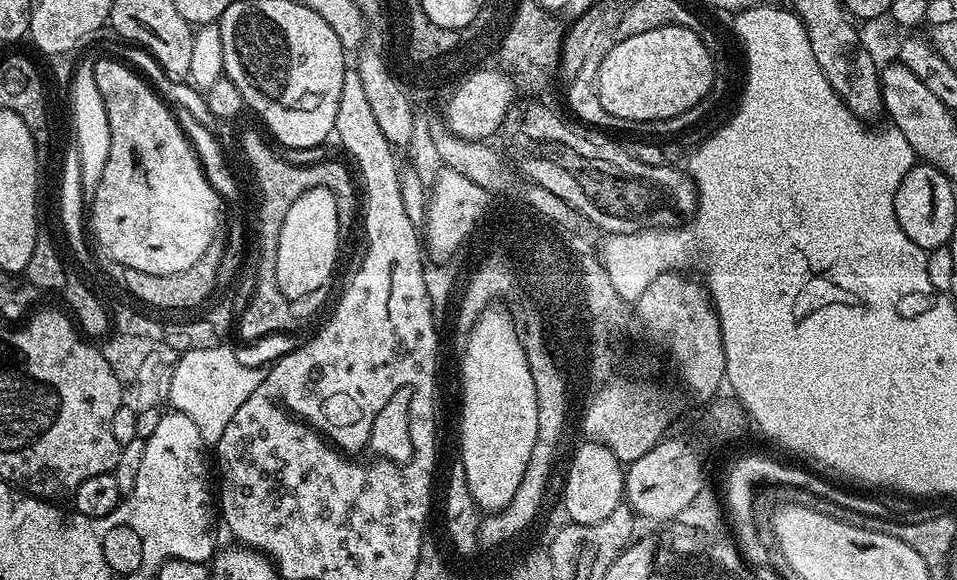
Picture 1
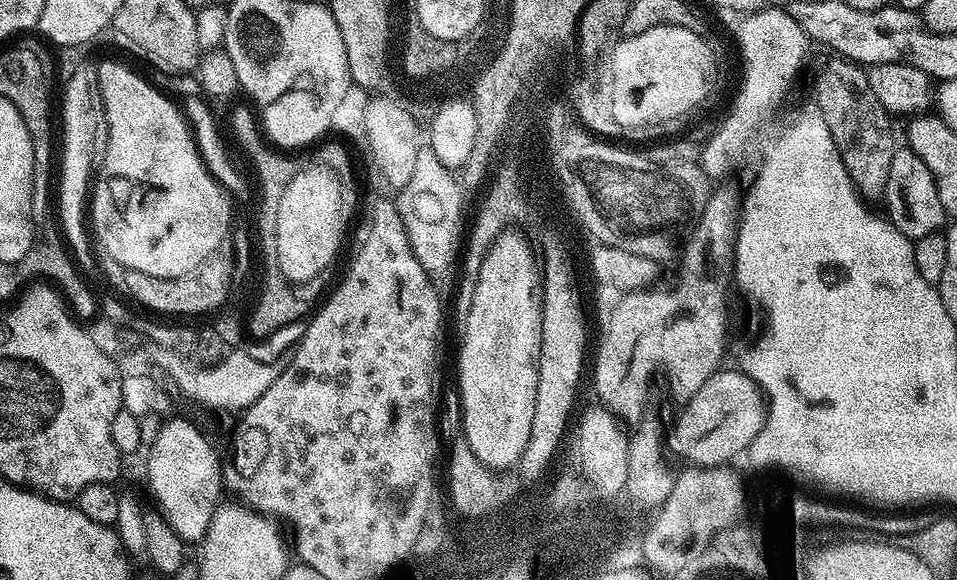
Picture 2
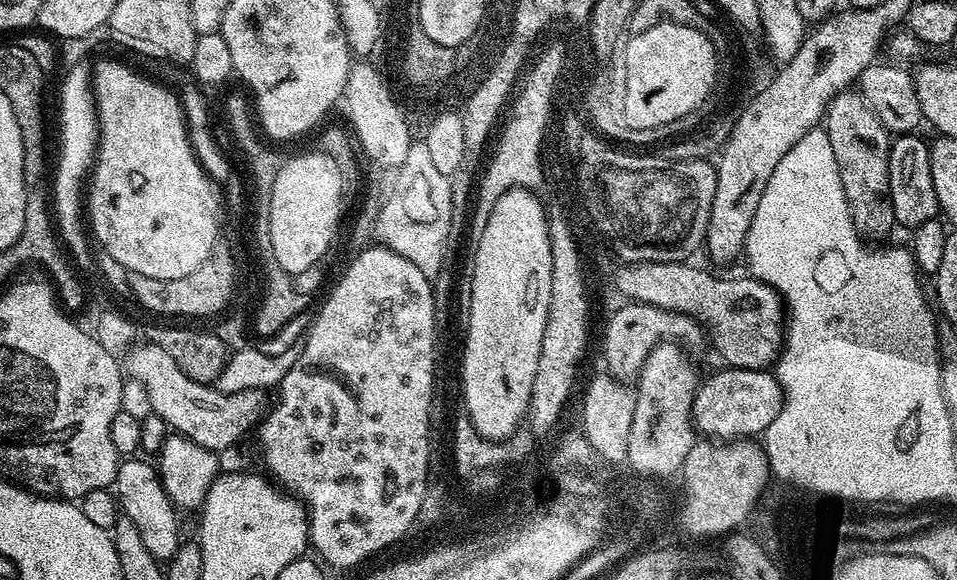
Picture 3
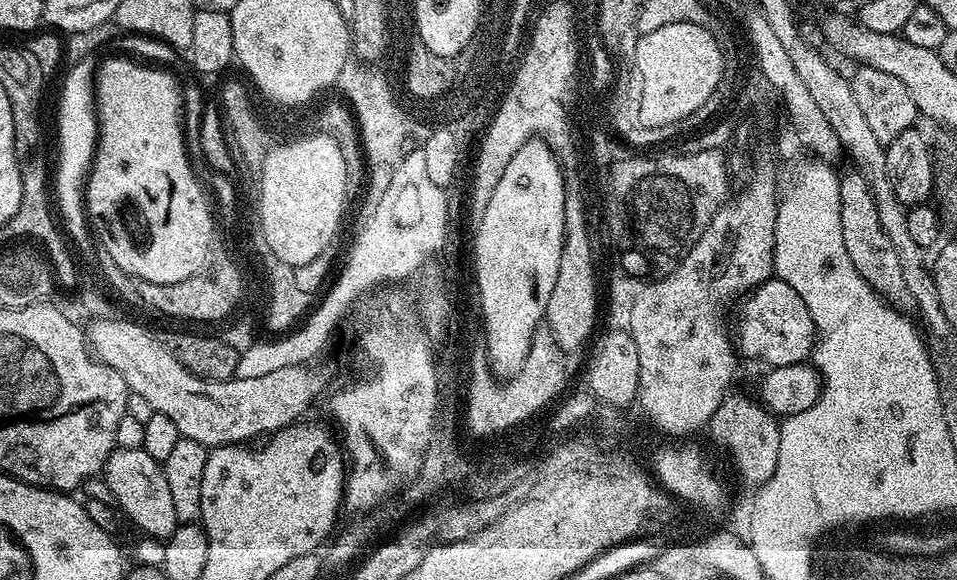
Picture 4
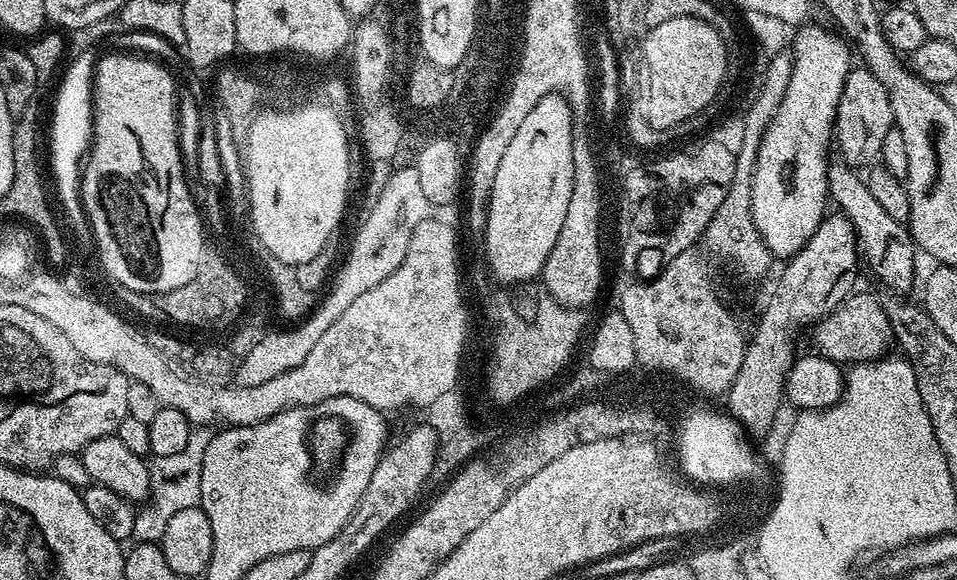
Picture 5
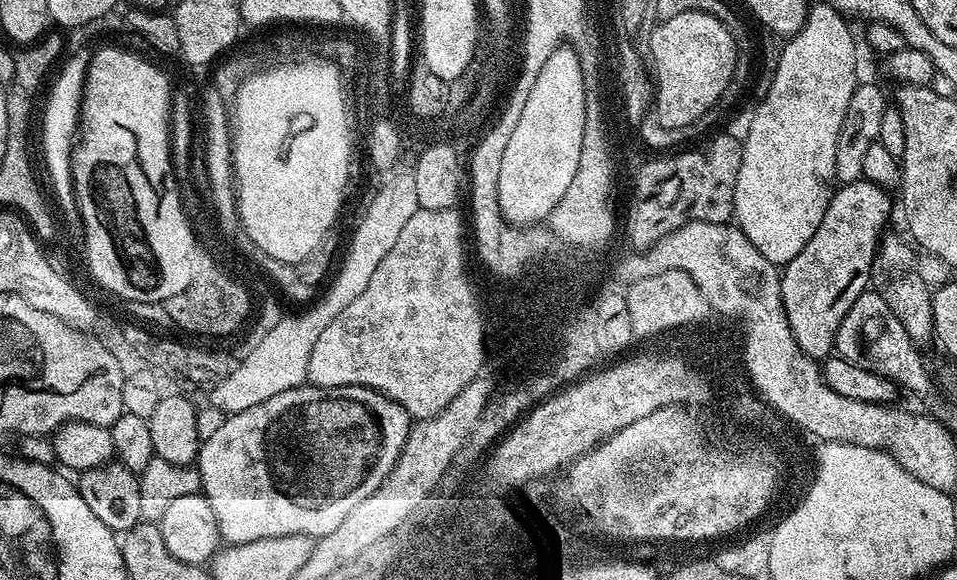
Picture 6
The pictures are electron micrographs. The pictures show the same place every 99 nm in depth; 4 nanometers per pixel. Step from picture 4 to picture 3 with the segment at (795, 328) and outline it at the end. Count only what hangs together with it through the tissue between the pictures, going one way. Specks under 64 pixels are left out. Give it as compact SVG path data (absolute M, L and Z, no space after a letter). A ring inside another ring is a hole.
M692 262L648 267L629 266L627 299L637 304L653 304L655 308L665 308L668 312L681 312L698 321L727 367L768 370L775 365L786 339L786 305L776 289L751 275L743 275L736 276L733 280L719 280L718 277L695 268Z

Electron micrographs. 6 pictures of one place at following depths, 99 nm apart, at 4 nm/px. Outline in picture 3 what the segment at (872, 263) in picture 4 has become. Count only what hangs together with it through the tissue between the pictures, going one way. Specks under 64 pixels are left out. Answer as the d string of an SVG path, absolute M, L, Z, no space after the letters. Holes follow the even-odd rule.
M849 90L840 92L828 103L826 131L830 146L834 146L834 158L838 162L838 174L842 178L842 190L848 199L854 226L860 231L861 237L869 241L887 241L884 239L891 234L892 228L897 227L890 198L892 140L888 129L882 126L878 114L863 93Z

